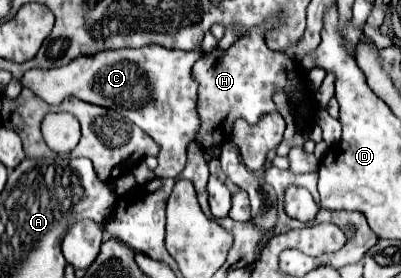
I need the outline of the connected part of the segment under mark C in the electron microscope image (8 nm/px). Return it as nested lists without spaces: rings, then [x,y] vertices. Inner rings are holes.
[[[161,45],[101,51],[91,57],[79,57],[65,67],[31,69],[19,79],[19,83],[49,105],[59,105],[65,97],[77,97],[123,113],[161,147],[157,155],[159,165],[153,171],[155,177],[177,177],[187,161],[187,145],[195,141],[195,129],[199,127],[199,113],[195,113],[197,85],[191,75],[199,57],[201,51],[167,49]],[[137,71],[147,79],[149,93],[137,93]]]

